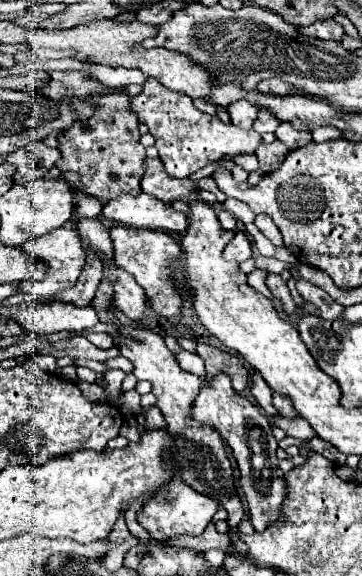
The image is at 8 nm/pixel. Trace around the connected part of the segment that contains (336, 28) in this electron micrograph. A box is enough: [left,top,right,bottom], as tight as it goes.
[300,20,346,40]

